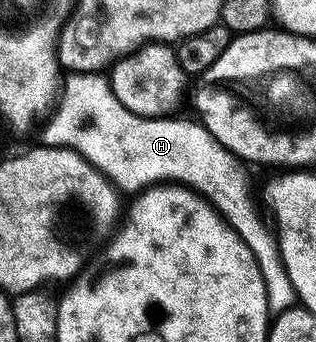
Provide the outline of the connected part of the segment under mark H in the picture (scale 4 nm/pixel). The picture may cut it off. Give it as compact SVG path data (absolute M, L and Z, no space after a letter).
M70 73L61 86L56 112L45 122L47 125L42 129L40 141L43 146L50 141L58 141L60 149L75 149L85 161L89 161L94 168L99 169L110 180L110 184L121 190L123 194L137 194L155 183L177 183L193 189L195 193L201 193L252 251L253 258L256 259L257 266L260 268L261 278L264 279L265 298L268 299L271 316L278 316L284 310L293 308L297 302L297 293L283 265L278 238L273 228L268 223L268 226L266 225L256 205L246 171L247 166L235 153L225 149L197 120L174 120L178 119L173 116L141 117L128 111L128 107L124 107L124 103L116 99L110 82L105 76L97 73Z

